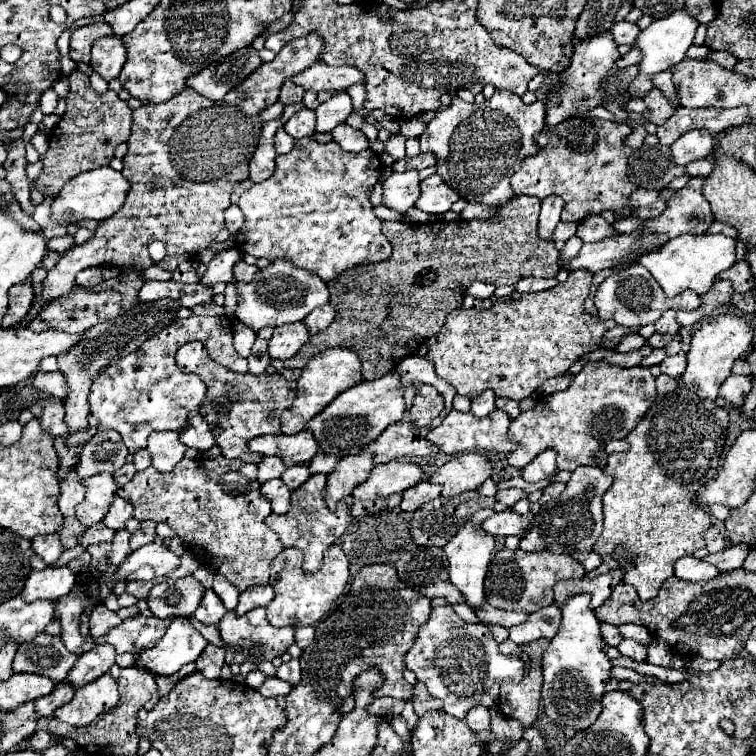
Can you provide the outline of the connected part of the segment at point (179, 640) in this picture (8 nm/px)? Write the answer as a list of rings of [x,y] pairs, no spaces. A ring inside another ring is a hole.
[[[175,618],[165,636],[151,650],[137,654],[137,662],[149,672],[171,676],[181,666],[195,662],[205,646],[207,640],[191,626],[189,618]]]

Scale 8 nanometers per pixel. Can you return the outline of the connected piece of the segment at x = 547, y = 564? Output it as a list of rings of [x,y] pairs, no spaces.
[[[501,548],[491,558],[489,572],[485,578],[485,594],[487,594],[487,602],[495,608],[523,610],[531,614],[551,604],[551,590],[555,582],[569,578],[583,578],[583,576],[585,576],[583,566],[569,554],[555,554],[549,550],[523,552],[521,548],[519,550]]]

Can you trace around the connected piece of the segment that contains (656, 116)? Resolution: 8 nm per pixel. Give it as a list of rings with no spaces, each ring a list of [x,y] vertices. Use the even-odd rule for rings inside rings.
[[[652,88],[651,92],[643,98],[643,102],[649,108],[649,118],[645,118],[647,122],[653,122],[657,126],[661,126],[663,122],[667,122],[671,118],[671,114],[675,112],[675,108],[669,104],[667,96],[659,90],[659,88]]]

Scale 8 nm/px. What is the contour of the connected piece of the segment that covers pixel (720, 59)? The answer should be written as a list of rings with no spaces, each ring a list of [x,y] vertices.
[[[711,52],[711,54],[707,56],[707,59],[717,62],[717,64],[723,66],[725,70],[733,70],[733,66],[737,64],[735,56],[733,56],[733,54],[727,54],[727,52]]]

